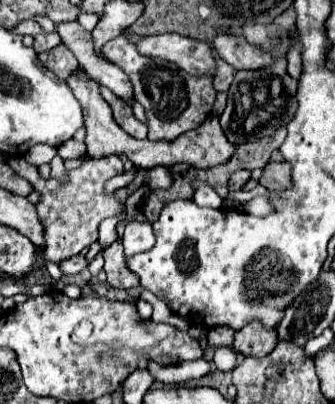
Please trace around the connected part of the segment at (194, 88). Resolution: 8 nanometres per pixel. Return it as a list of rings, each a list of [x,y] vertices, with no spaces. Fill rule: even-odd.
[[[125,36],[107,42],[107,46],[103,46],[103,54],[113,64],[123,68],[123,72],[133,82],[135,100],[145,108],[147,114],[149,140],[175,140],[181,134],[201,126],[203,120],[209,116],[217,96],[211,78],[191,76],[185,70],[177,68],[173,62],[153,60],[149,56],[143,56],[137,52],[135,42],[127,40]]]

